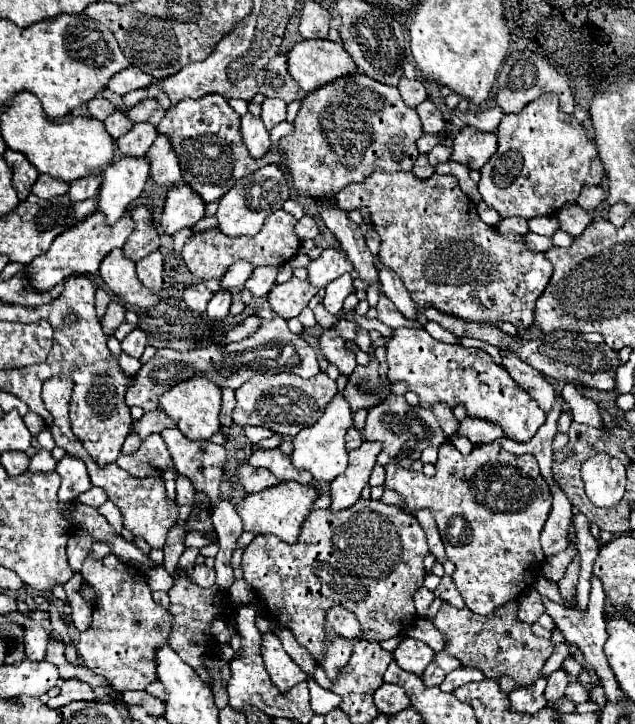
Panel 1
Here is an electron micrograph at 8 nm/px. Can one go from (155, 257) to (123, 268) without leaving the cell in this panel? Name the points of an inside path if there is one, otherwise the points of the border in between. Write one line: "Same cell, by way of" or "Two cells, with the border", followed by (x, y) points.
Two cells, with the border (135, 263), (137, 275), (138, 278), (142, 281), (142, 284), (146, 288), (149, 288), (151, 291), (160, 292)

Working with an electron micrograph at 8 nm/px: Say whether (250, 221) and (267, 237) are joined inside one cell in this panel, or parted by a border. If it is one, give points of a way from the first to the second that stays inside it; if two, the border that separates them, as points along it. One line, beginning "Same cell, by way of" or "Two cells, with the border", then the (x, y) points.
Two cells, with the border (217, 227), (223, 235), (232, 238), (238, 236), (254, 236), (254, 234), (257, 234), (262, 229), (265, 219), (272, 212), (282, 209)

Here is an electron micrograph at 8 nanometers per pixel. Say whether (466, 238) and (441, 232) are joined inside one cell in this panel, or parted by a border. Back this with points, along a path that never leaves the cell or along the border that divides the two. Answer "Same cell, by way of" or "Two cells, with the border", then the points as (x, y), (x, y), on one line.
Same cell, by way of (454, 234)

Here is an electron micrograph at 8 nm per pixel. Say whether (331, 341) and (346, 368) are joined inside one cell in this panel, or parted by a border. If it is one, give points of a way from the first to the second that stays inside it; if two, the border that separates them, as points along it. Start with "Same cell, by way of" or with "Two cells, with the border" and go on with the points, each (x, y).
Same cell, by way of (335, 354)

